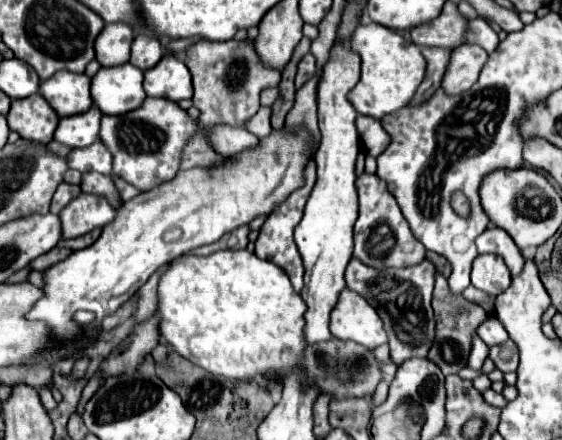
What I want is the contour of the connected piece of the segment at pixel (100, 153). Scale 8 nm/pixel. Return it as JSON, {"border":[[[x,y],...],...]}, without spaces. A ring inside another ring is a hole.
{"border":[[[94,142],[94,146],[88,146],[86,150],[72,150],[66,156],[68,168],[74,168],[78,172],[86,172],[86,170],[96,170],[100,174],[112,174],[112,154],[106,146],[102,146],[104,142]]]}

